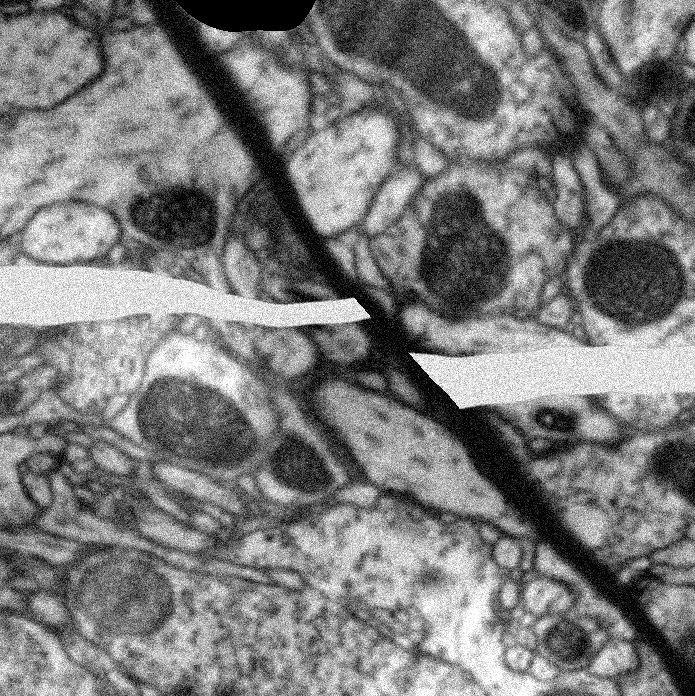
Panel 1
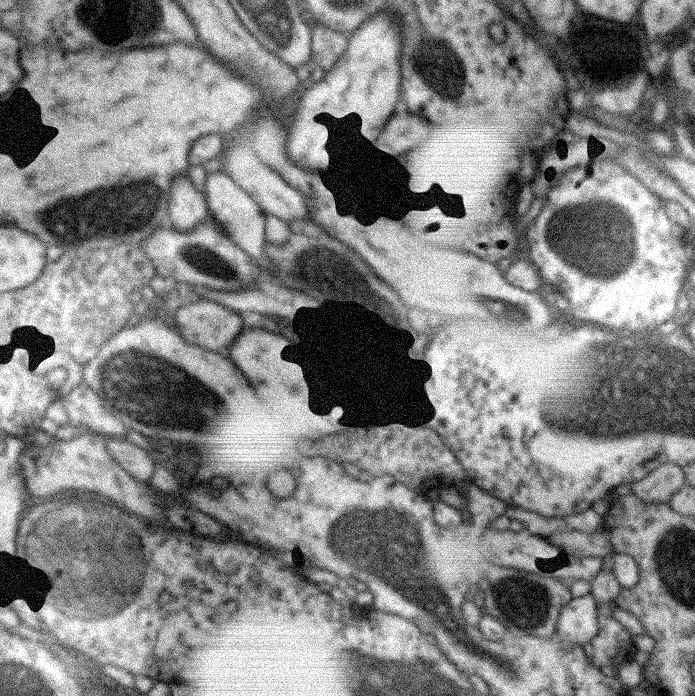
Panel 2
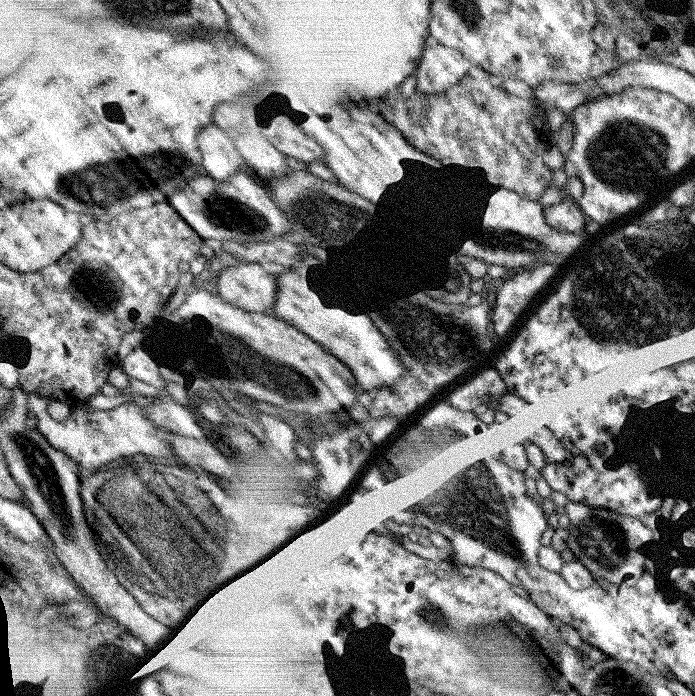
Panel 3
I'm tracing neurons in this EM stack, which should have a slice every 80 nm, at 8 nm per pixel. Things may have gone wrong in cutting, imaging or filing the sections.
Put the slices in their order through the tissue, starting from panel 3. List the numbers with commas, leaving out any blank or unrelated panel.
3, 2, 1

